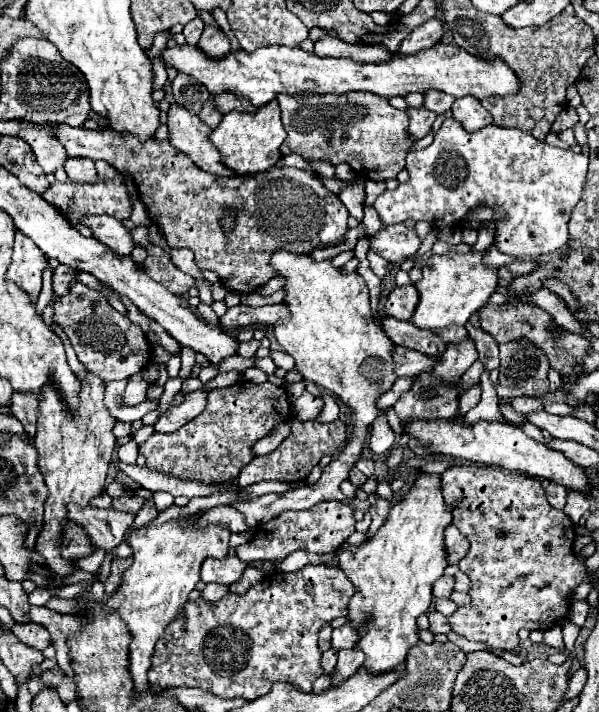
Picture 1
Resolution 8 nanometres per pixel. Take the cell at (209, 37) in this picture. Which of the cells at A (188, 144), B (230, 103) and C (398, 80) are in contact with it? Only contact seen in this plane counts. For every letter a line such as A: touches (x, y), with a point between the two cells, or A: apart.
A: apart
B: apart
C: touches (211, 58)

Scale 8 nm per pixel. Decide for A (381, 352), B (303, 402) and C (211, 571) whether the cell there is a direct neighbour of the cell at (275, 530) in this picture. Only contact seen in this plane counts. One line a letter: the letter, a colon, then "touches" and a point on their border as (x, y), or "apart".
A: touches (306, 509)
B: apart
C: touches (240, 559)

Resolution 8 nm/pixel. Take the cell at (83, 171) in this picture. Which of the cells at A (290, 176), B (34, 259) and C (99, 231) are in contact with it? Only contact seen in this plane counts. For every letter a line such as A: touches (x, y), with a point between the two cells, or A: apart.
A: touches (83, 157)
B: apart
C: apart

